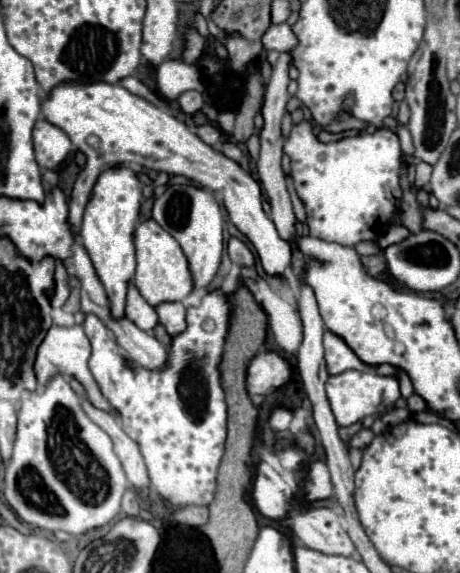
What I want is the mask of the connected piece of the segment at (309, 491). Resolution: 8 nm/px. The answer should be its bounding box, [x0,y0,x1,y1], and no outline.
[304,461,332,503]

